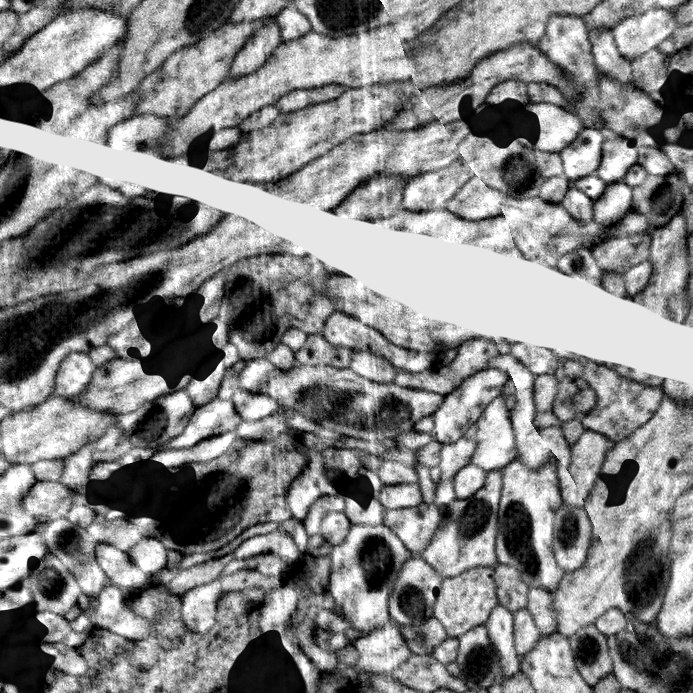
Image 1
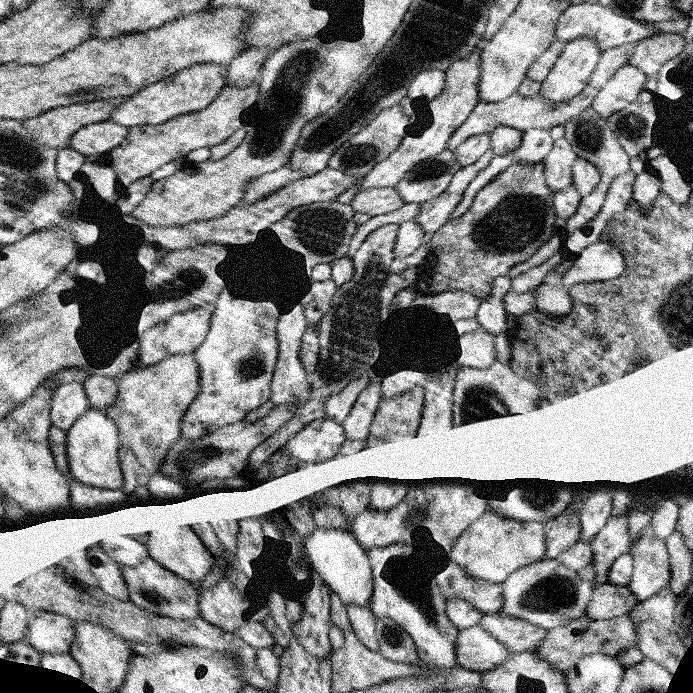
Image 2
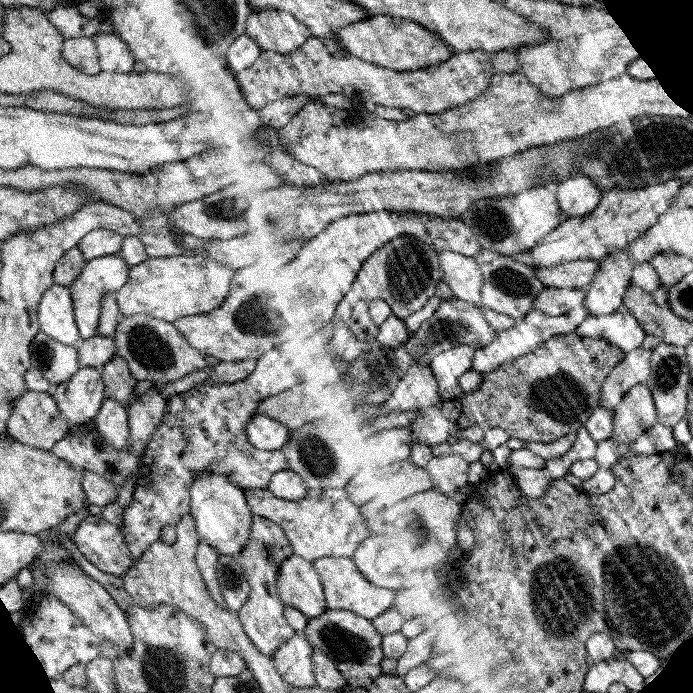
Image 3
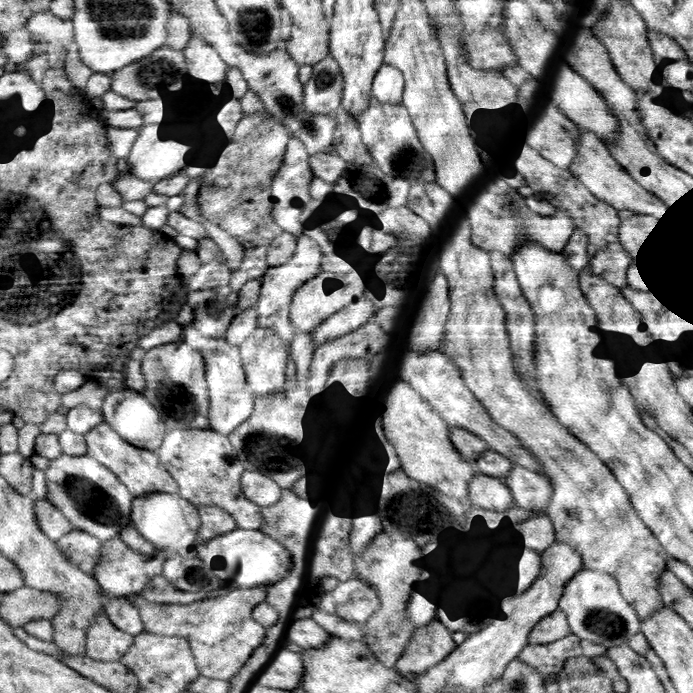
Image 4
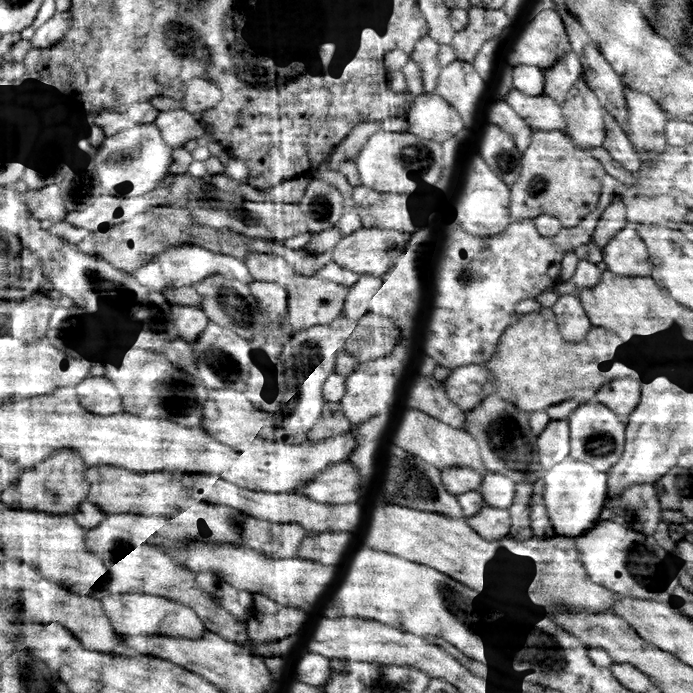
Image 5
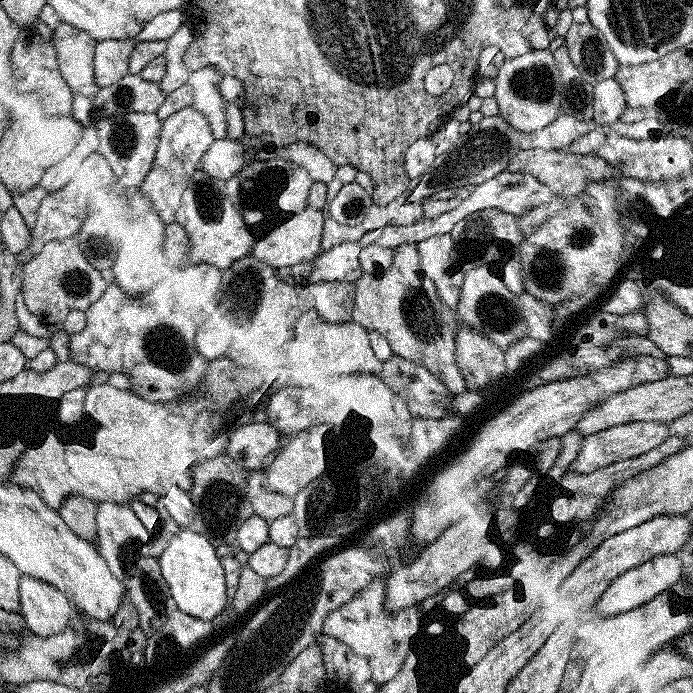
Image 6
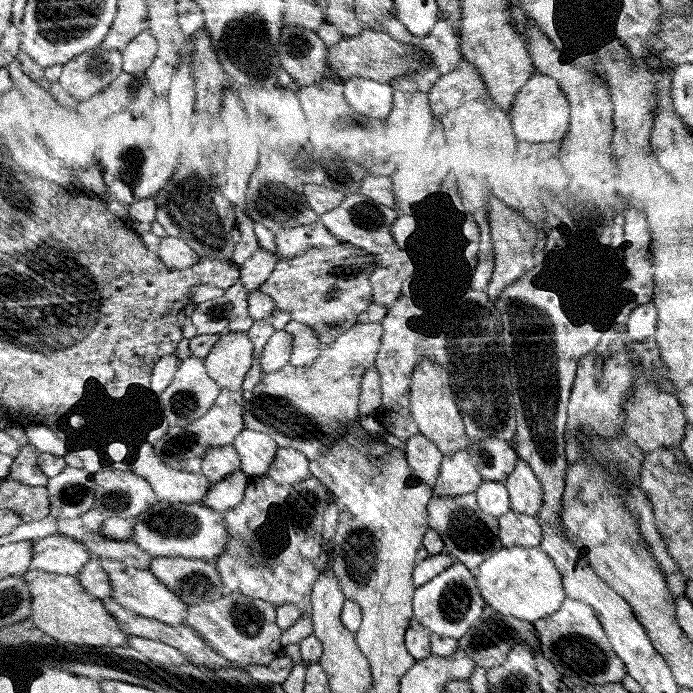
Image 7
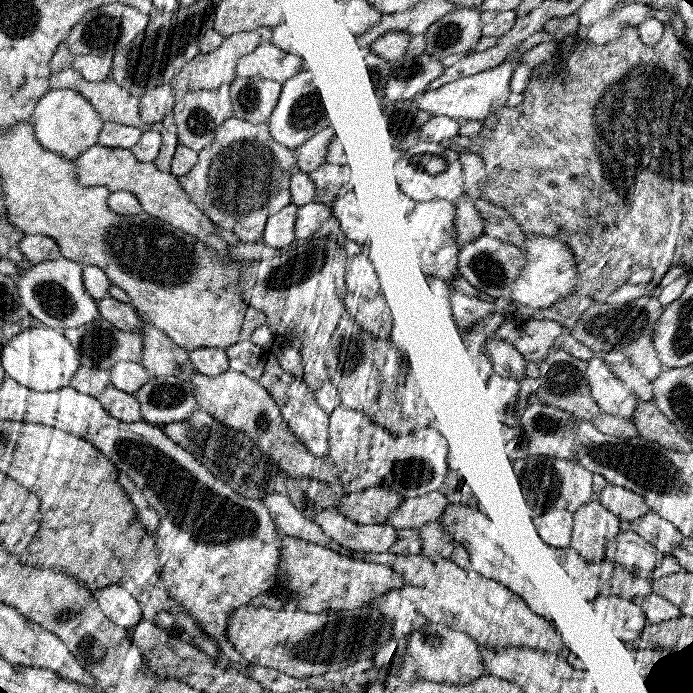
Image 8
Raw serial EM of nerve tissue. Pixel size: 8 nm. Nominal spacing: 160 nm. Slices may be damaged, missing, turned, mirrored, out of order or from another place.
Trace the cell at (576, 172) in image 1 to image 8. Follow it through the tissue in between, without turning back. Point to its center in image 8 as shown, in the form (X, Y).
(40, 360)

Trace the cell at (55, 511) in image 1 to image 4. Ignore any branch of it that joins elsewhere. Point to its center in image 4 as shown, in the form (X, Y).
(254, 12)

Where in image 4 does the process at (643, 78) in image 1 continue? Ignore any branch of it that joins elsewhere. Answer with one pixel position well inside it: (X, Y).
(551, 659)

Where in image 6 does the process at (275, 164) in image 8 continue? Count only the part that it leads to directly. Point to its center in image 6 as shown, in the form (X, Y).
(146, 339)

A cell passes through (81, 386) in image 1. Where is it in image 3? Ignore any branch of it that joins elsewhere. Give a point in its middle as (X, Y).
(576, 194)

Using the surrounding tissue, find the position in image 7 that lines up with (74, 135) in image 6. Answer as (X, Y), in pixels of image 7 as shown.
(83, 539)

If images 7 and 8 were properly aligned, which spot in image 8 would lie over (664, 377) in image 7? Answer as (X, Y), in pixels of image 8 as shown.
(67, 587)

